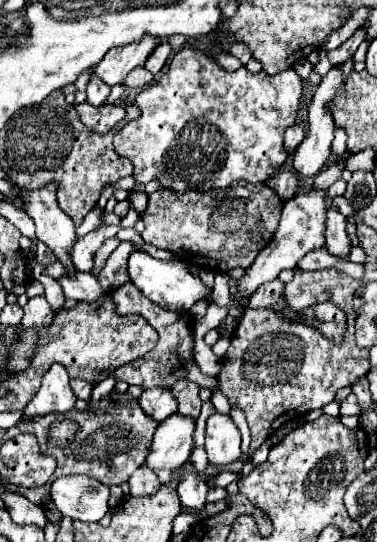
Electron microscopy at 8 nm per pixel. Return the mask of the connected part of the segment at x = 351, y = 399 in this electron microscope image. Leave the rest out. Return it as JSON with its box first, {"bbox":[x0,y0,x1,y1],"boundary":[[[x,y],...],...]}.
{"bbox":[339,393,359,415],"boundary":[[[353,393],[349,397],[345,397],[339,405],[341,405],[339,415],[359,415],[359,405],[357,405],[357,399]]]}

